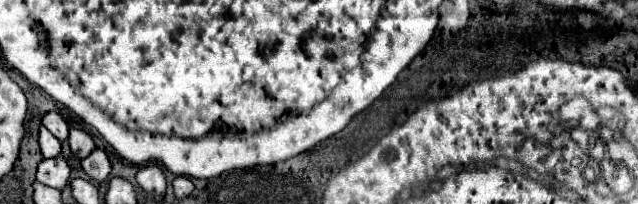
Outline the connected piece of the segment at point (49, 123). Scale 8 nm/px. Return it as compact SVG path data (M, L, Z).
M48 113L42 117L42 125L54 135L58 137L60 141L66 141L68 139L68 133L70 133L70 127L68 123L58 115L58 113Z

